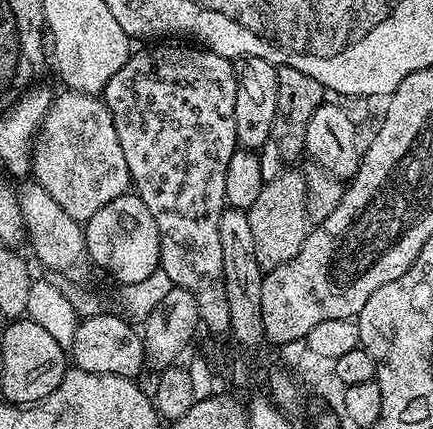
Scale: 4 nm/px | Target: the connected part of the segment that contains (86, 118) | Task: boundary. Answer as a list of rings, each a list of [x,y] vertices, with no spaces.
[[[63,89],[61,93],[59,98],[57,95],[51,101],[33,139],[32,178],[41,184],[48,196],[52,196],[52,200],[56,200],[56,204],[60,204],[60,208],[64,208],[64,212],[68,212],[68,216],[72,216],[72,220],[85,224],[104,208],[104,204],[110,204],[131,189],[128,160],[124,160],[124,148],[120,148],[120,136],[116,136],[116,124],[105,101],[75,90]]]

